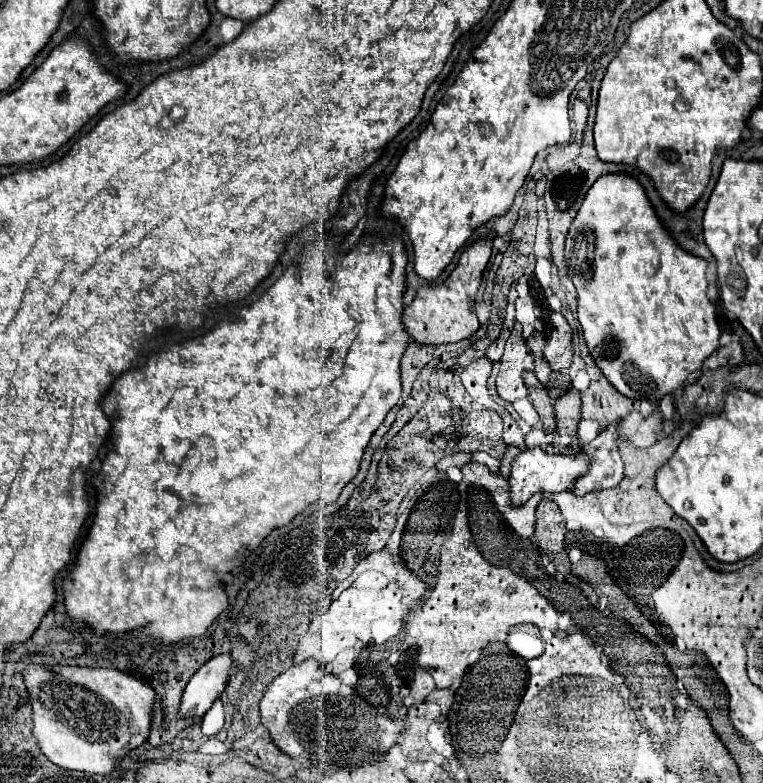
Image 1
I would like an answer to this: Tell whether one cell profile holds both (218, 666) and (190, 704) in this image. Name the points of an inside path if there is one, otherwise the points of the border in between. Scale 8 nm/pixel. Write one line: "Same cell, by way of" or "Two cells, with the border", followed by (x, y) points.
Same cell, by way of (206, 685)

